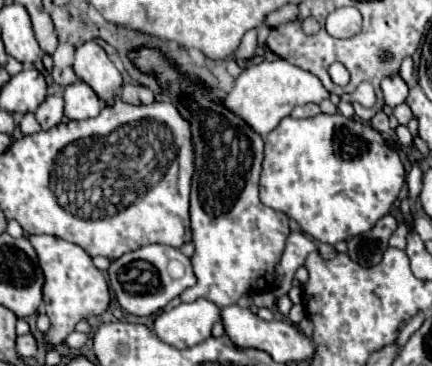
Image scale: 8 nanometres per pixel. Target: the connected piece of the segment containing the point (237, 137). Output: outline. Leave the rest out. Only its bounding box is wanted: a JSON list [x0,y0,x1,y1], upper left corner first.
[130,48,290,308]

